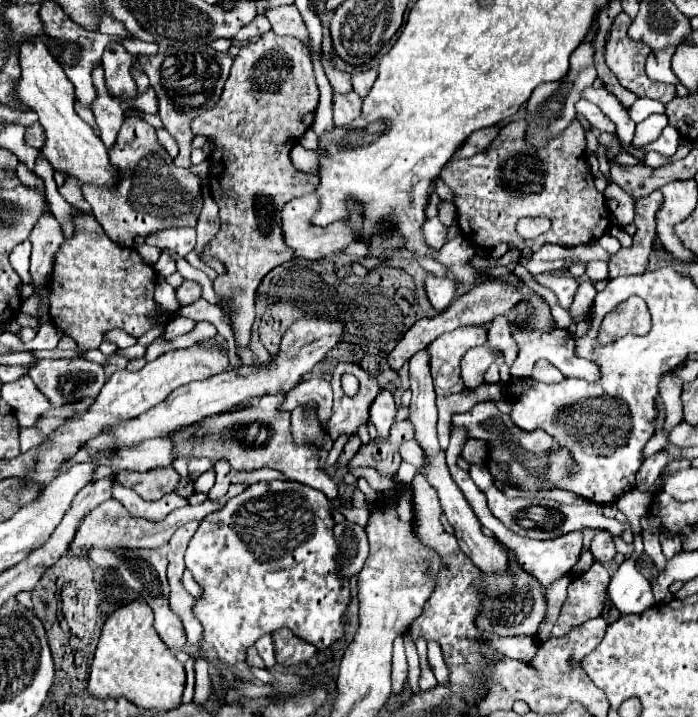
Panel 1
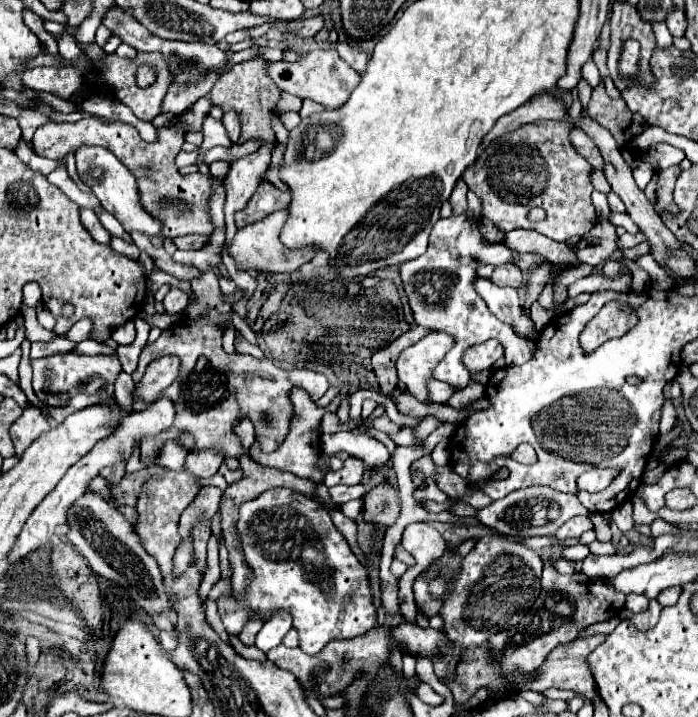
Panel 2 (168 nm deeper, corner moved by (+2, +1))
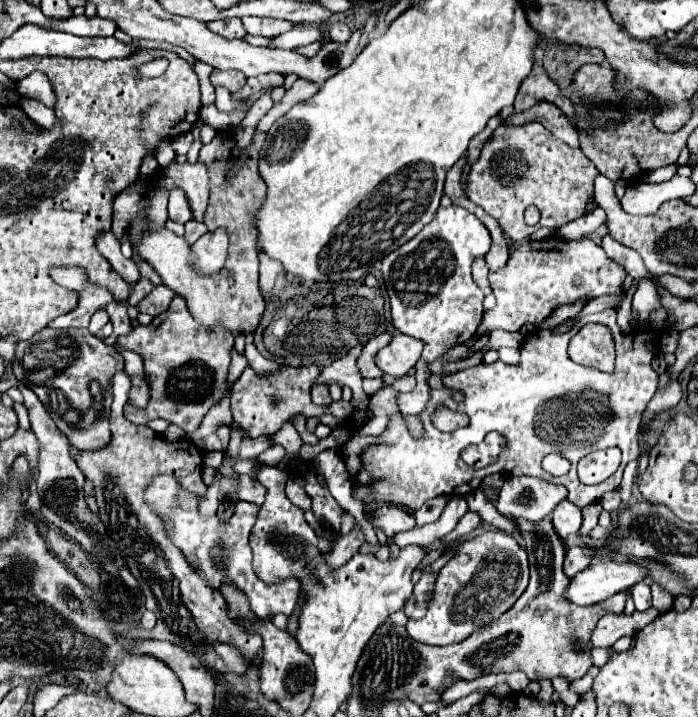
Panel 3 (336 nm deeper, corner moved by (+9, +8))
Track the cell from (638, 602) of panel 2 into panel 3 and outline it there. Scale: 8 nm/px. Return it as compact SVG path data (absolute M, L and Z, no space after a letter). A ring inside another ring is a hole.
M638 582L630 588L632 592L632 598L634 598L634 604L636 604L636 610L638 612L644 612L652 606L652 594L650 594L650 586L646 582Z

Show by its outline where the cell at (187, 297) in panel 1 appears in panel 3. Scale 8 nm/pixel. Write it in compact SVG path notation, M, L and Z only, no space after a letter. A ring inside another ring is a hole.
M156 286L140 304L138 304L138 310L140 312L146 312L150 316L158 316L160 312L166 312L168 310L168 304L172 302L174 298L174 292L168 288L168 286Z

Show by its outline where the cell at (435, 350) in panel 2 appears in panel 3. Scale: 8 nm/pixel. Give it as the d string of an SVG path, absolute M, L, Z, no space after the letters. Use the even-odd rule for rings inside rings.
M394 334L390 344L384 346L374 362L376 366L386 374L386 376L392 376L392 378L400 378L404 374L408 374L410 368L414 368L414 364L418 362L420 358L420 352L422 352L422 344L420 340L416 338L410 338L410 336L400 336L400 334Z

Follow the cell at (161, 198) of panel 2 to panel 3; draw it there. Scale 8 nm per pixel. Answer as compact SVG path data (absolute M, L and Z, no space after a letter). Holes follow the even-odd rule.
M172 164L168 168L168 176L162 178L162 184L170 190L172 186L180 186L190 202L190 208L194 212L196 220L204 218L204 208L208 204L208 170L204 168L204 164Z

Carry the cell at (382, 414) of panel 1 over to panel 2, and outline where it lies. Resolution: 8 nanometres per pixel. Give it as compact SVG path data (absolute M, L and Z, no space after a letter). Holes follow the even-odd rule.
M341 431L335 435L321 435L321 443L323 443L323 453L327 453L327 455L345 451L353 457L363 459L365 463L369 463L373 467L385 463L387 447L373 435L353 435L349 431Z

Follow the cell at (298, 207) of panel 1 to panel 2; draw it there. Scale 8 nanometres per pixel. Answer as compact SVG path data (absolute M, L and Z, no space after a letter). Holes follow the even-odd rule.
M281 209L281 211L267 215L263 221L251 223L237 231L237 235L229 247L229 253L235 257L235 261L239 263L241 269L255 269L259 273L291 273L291 271L297 271L303 263L311 261L319 253L319 251L315 251L315 247L309 247L309 245L299 247L299 249L283 247L279 235L281 235L281 229L283 229L287 217L289 217L289 211Z

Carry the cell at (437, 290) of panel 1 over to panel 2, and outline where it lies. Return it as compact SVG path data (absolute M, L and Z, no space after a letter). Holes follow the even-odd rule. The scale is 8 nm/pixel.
M453 215L449 219L439 219L431 231L427 252L417 259L407 261L398 266L405 293L409 297L409 305L415 315L415 323L423 325L431 331L445 331L457 339L453 351L445 355L445 359L435 367L433 377L439 381L447 381L455 387L467 387L471 375L461 363L461 355L467 347L475 343L483 343L487 339L497 339L507 351L507 365L523 365L535 353L535 343L517 337L509 325L501 323L487 307L487 303L475 293L471 281L475 277L475 261L505 265L517 263L513 251L503 243L483 245L483 237L479 233L477 221L467 215Z

